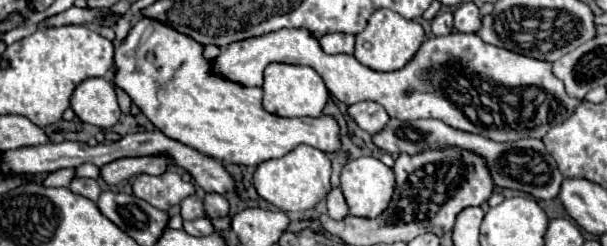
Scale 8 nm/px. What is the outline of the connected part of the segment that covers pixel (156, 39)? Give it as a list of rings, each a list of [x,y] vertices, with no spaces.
[[[141,18],[125,38],[115,48],[115,64],[117,74],[113,82],[123,88],[131,100],[141,108],[141,112],[169,138],[179,140],[219,162],[225,164],[243,164],[243,166],[257,166],[271,158],[281,158],[299,144],[309,144],[313,148],[319,148],[325,154],[331,154],[341,148],[339,138],[339,124],[333,116],[321,114],[317,118],[281,118],[275,114],[269,114],[263,104],[261,88],[247,88],[239,86],[235,82],[223,80],[221,76],[215,76],[209,72],[211,62],[201,56],[203,46],[195,44],[189,36],[183,36],[175,32],[173,28],[167,28],[165,24],[159,24],[151,18]]]

